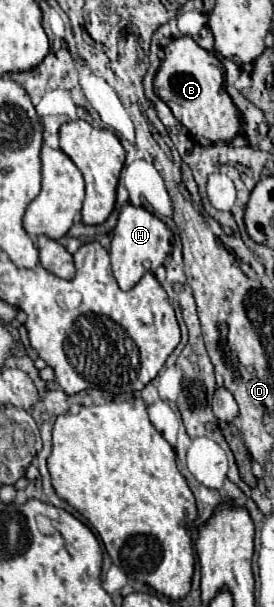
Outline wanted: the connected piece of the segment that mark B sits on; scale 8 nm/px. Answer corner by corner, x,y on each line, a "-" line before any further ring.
178,37
164,47
164,59
154,77
154,91
192,135
208,141
232,141
240,133
240,117
224,85
224,67
192,37

